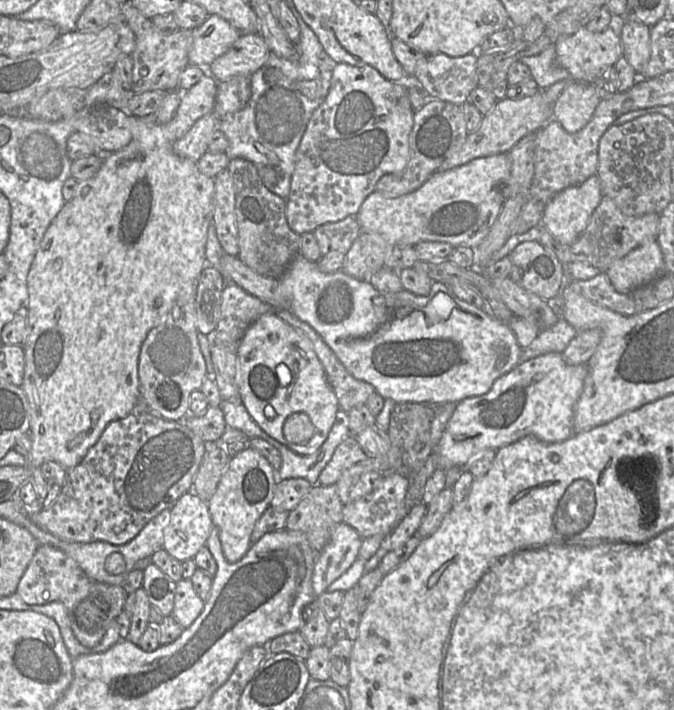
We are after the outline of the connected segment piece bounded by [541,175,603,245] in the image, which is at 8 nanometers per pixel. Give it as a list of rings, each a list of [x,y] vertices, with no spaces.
[[[596,175],[591,176],[580,185],[571,186],[562,190],[545,203],[541,225],[549,231],[556,241],[564,245],[570,245],[574,243],[586,229],[602,196],[599,178]]]

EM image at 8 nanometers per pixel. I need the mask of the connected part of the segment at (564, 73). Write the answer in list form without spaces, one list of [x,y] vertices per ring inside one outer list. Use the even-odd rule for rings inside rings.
[[[552,45],[537,55],[520,59],[520,62],[529,67],[531,78],[536,81],[539,90],[570,77],[569,72],[558,65],[555,58],[555,47]]]

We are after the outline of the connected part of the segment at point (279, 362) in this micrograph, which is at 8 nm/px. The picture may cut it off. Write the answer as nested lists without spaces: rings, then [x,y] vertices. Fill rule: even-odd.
[[[269,312],[248,327],[236,354],[240,401],[252,419],[269,436],[300,455],[311,455],[319,450],[344,412],[328,383],[311,340],[275,312]],[[287,368],[291,370],[292,378],[285,373]],[[294,413],[307,414],[315,427],[314,436],[306,443],[289,442],[283,434],[285,420]]]

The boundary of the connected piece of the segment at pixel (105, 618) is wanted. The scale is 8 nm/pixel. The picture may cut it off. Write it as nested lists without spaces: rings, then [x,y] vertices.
[[[39,545],[15,593],[29,605],[63,603],[76,639],[85,647],[93,647],[102,639],[110,623],[116,622],[116,618],[124,612],[127,597],[134,592],[95,582],[63,551],[50,545]]]

